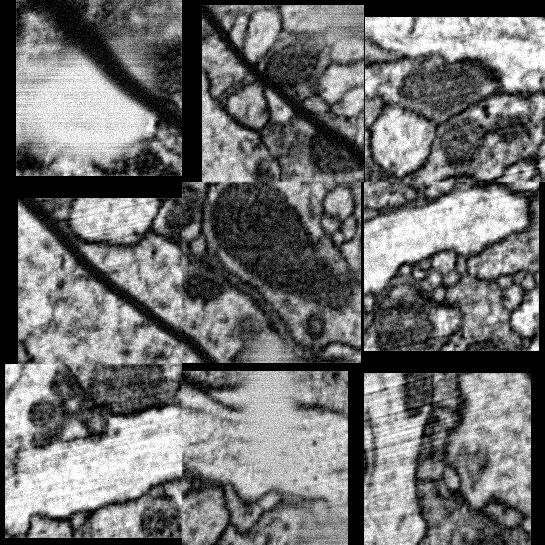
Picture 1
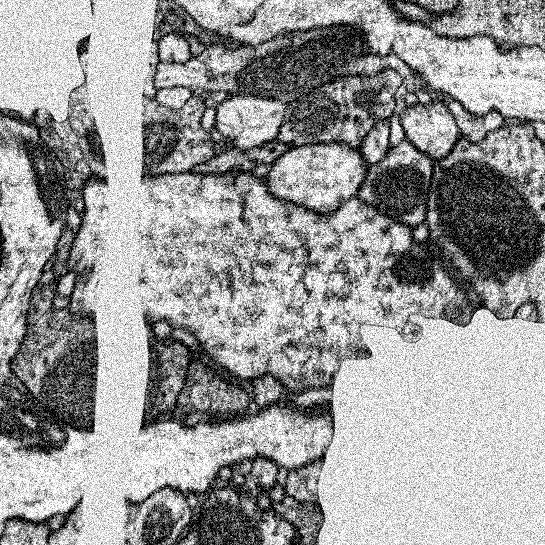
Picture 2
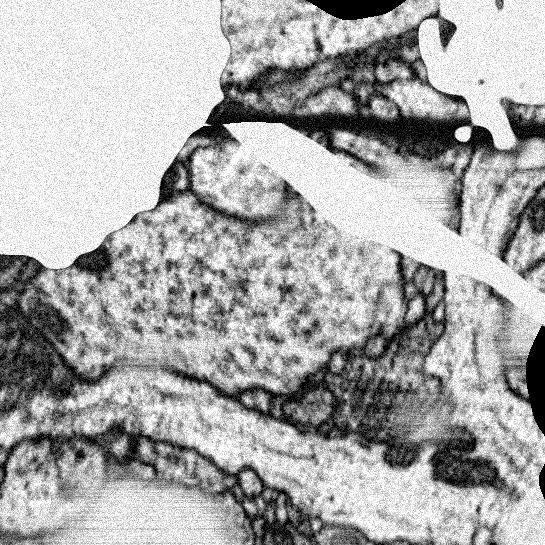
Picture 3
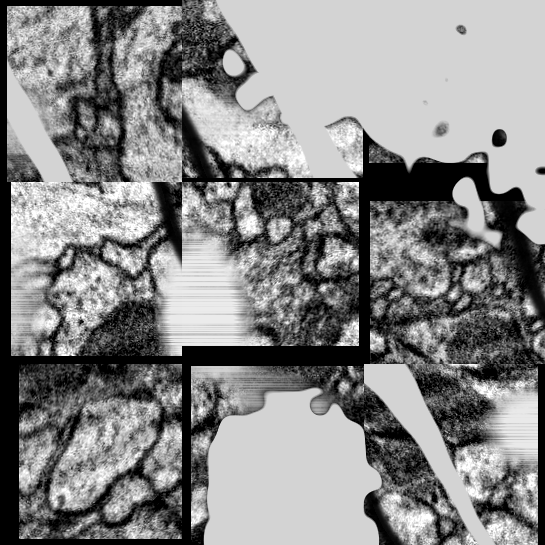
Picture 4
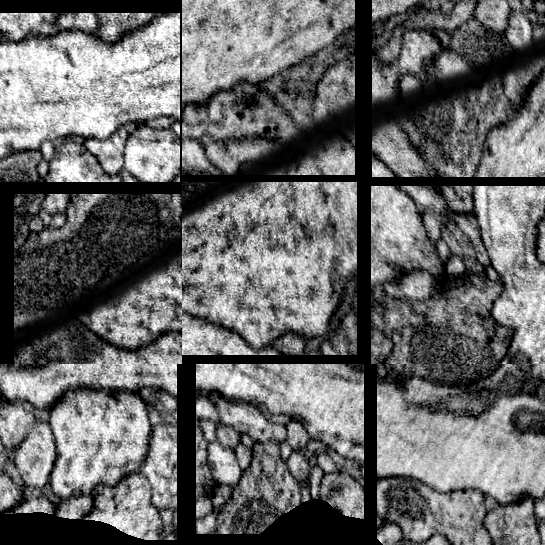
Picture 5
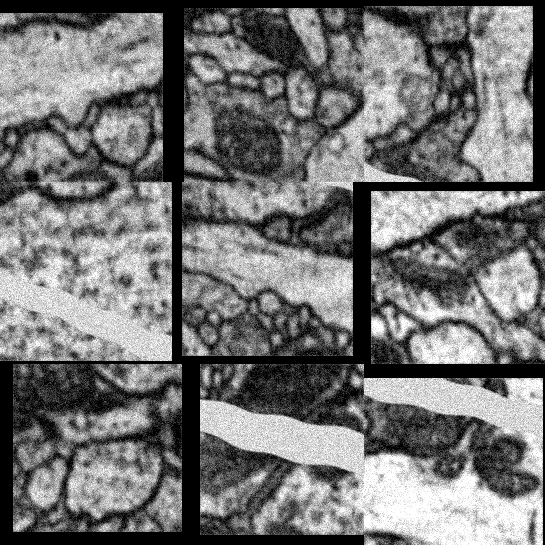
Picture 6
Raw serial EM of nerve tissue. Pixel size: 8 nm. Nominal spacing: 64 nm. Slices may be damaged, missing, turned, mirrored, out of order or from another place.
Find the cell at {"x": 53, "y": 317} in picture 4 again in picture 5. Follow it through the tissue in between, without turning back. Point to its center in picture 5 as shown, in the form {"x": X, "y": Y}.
{"x": 57, "y": 200}

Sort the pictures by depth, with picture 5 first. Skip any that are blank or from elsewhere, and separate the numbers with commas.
5, 3, 6, 1, 2, 4

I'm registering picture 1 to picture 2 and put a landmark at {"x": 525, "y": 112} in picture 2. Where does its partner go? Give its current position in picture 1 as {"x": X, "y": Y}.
{"x": 308, "y": 488}

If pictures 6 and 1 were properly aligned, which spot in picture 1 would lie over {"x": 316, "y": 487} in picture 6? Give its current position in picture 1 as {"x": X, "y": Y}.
{"x": 227, "y": 309}

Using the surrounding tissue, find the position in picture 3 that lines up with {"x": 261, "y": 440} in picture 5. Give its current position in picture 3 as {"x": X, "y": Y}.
{"x": 215, "y": 493}

